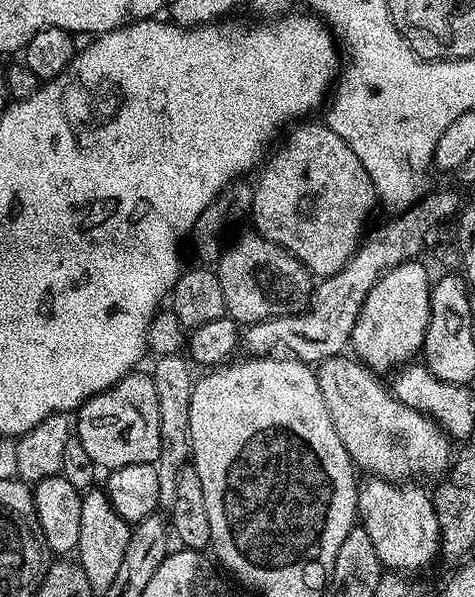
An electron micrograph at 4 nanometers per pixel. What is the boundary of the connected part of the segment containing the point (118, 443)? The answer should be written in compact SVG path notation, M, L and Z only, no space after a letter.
M133 372L109 390L87 398L74 418L74 437L86 448L97 468L111 472L130 464L155 463L159 456L158 395L147 373Z

